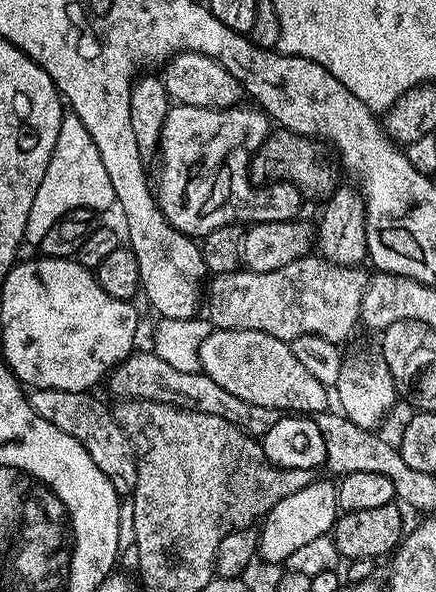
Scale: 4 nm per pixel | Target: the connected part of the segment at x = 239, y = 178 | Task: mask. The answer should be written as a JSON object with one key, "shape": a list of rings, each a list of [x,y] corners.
{"shape":[[[171,104],[158,140],[158,178],[153,178],[152,190],[158,210],[173,229],[201,239],[213,229],[235,222],[281,221],[301,214],[298,212],[304,204],[302,192],[289,181],[275,180],[275,185],[263,197],[250,190],[246,164],[270,136],[272,122],[257,107],[242,108],[209,109]]]}

